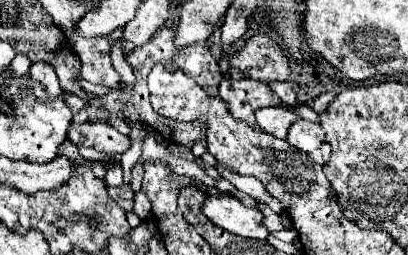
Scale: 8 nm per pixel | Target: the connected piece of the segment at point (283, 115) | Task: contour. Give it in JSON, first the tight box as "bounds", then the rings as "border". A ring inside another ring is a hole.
{"bounds":[255,107,297,139],"border":[[[263,107],[263,109],[255,111],[255,119],[257,119],[257,125],[265,133],[269,133],[273,137],[279,137],[279,139],[285,139],[287,137],[287,129],[297,119],[297,115],[293,111],[289,111],[289,109]]]}

